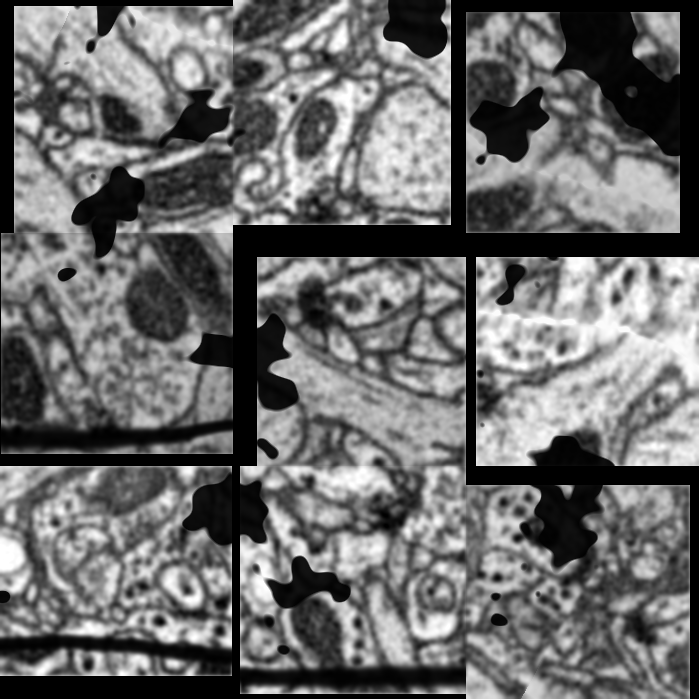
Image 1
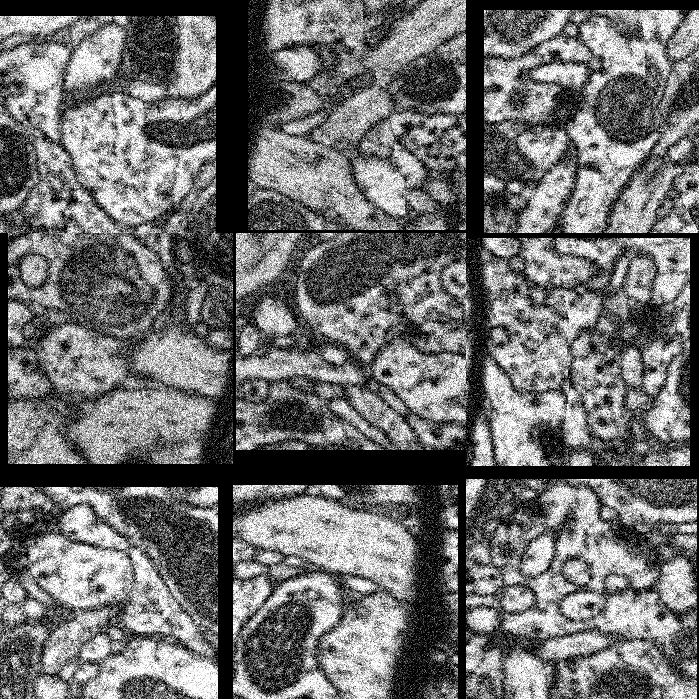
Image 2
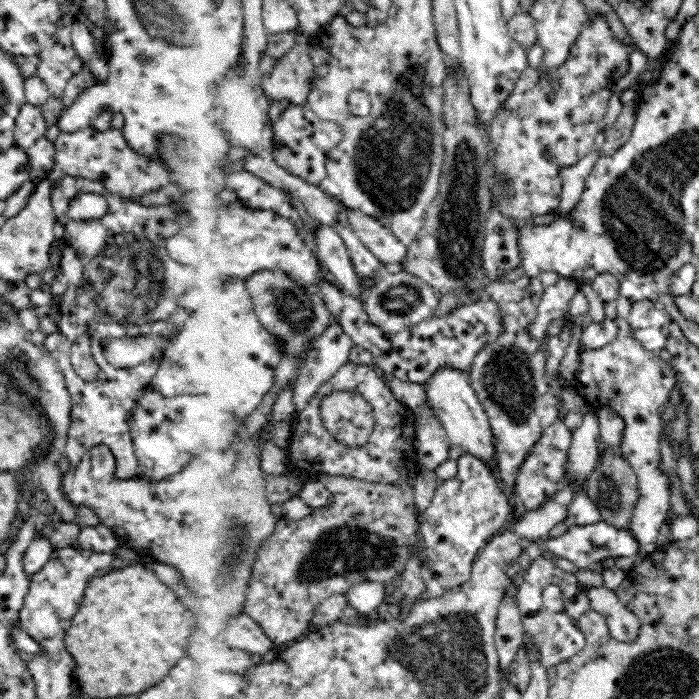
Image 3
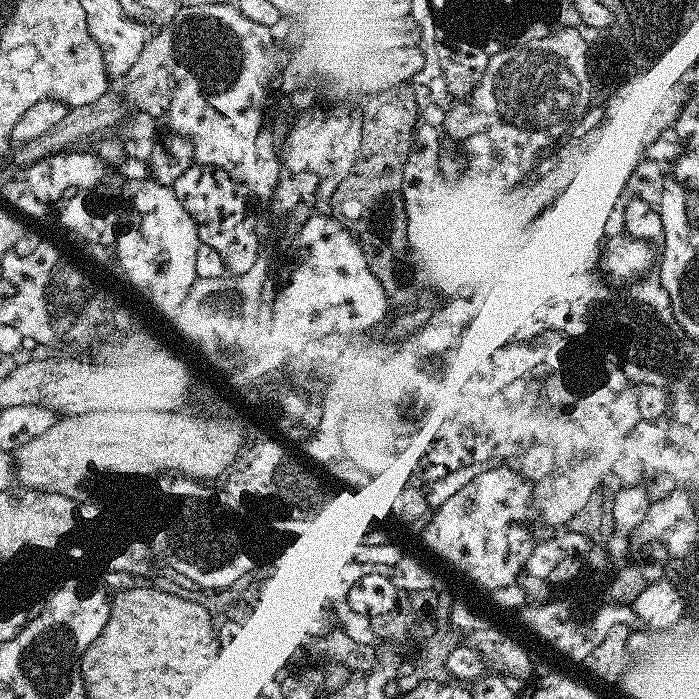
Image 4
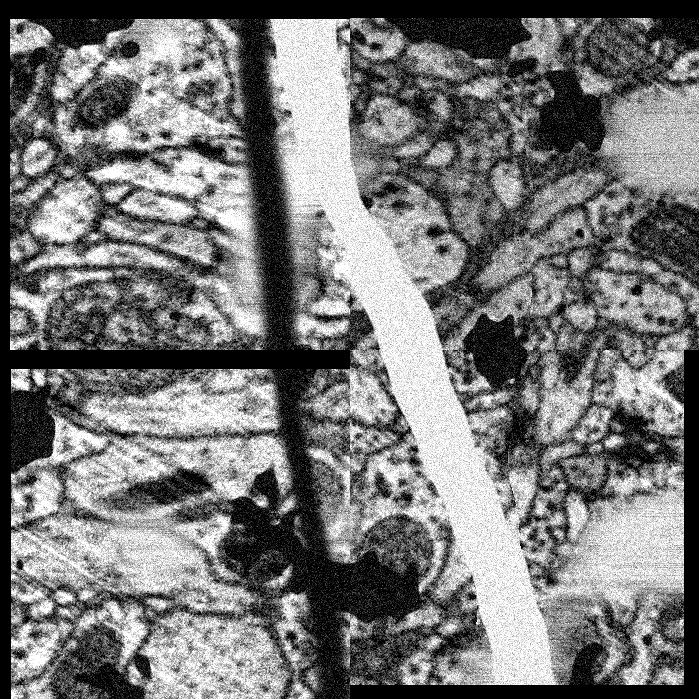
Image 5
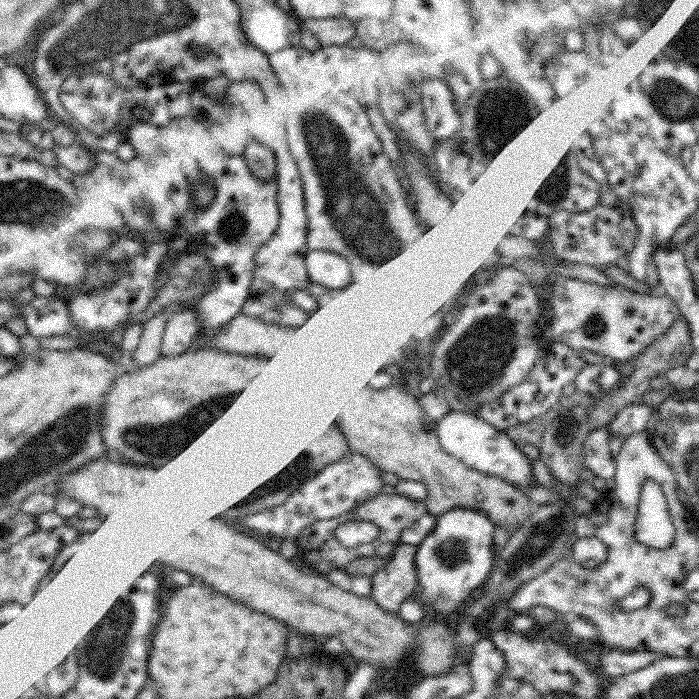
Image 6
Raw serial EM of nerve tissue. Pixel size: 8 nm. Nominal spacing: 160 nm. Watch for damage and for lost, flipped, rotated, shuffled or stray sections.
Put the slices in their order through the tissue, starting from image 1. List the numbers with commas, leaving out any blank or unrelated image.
1, 6, 2, 5, 4, 3

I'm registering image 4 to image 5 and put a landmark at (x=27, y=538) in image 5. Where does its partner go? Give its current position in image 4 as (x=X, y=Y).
(x=5, y=513)

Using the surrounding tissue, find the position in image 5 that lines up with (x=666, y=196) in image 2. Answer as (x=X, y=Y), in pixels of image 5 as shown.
(x=436, y=634)

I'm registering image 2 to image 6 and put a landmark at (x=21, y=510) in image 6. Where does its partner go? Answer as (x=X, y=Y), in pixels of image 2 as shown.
(x=237, y=548)

